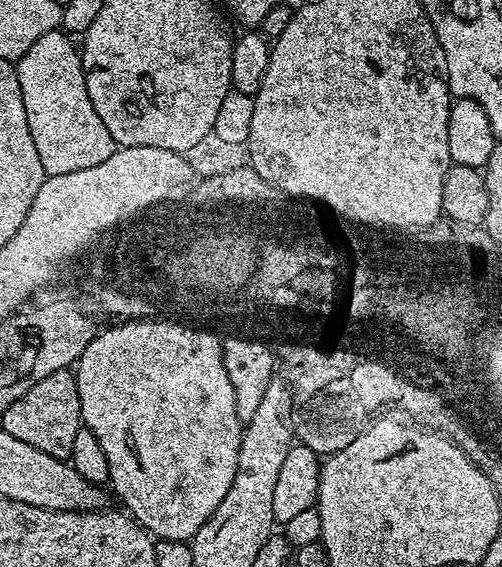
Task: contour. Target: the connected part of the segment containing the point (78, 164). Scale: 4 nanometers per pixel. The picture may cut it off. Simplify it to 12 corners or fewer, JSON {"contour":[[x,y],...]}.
{"contour":[[69,34],[41,36],[16,63],[48,177],[117,148],[89,100]]}

